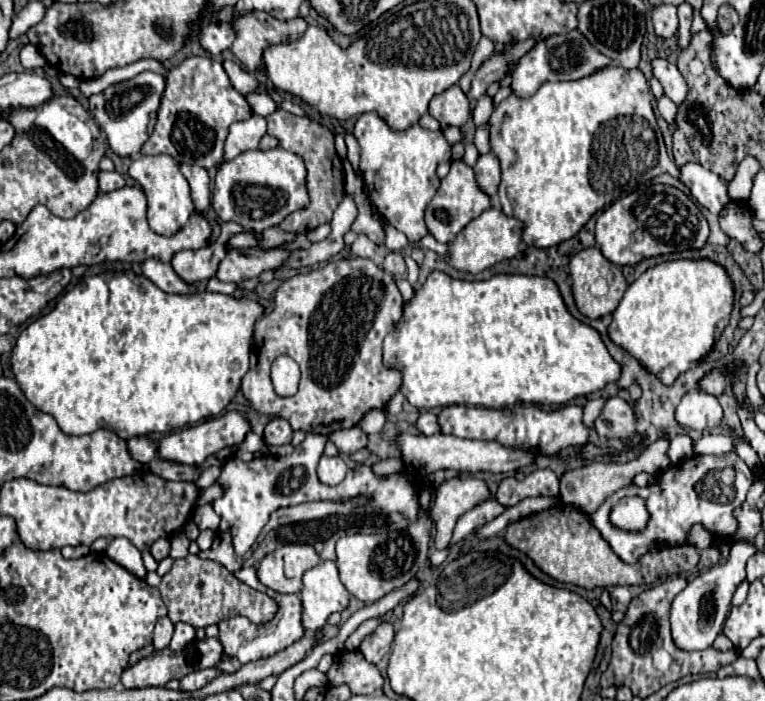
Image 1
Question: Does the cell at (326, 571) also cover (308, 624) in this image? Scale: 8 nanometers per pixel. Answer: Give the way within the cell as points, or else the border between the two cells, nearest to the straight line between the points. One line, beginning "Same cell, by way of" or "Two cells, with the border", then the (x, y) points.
Same cell, by way of (316, 598)

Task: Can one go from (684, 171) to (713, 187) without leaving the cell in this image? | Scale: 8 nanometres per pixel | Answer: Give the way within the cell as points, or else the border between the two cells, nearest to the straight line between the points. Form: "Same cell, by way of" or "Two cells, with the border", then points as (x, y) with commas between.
Same cell, by way of (699, 176)

